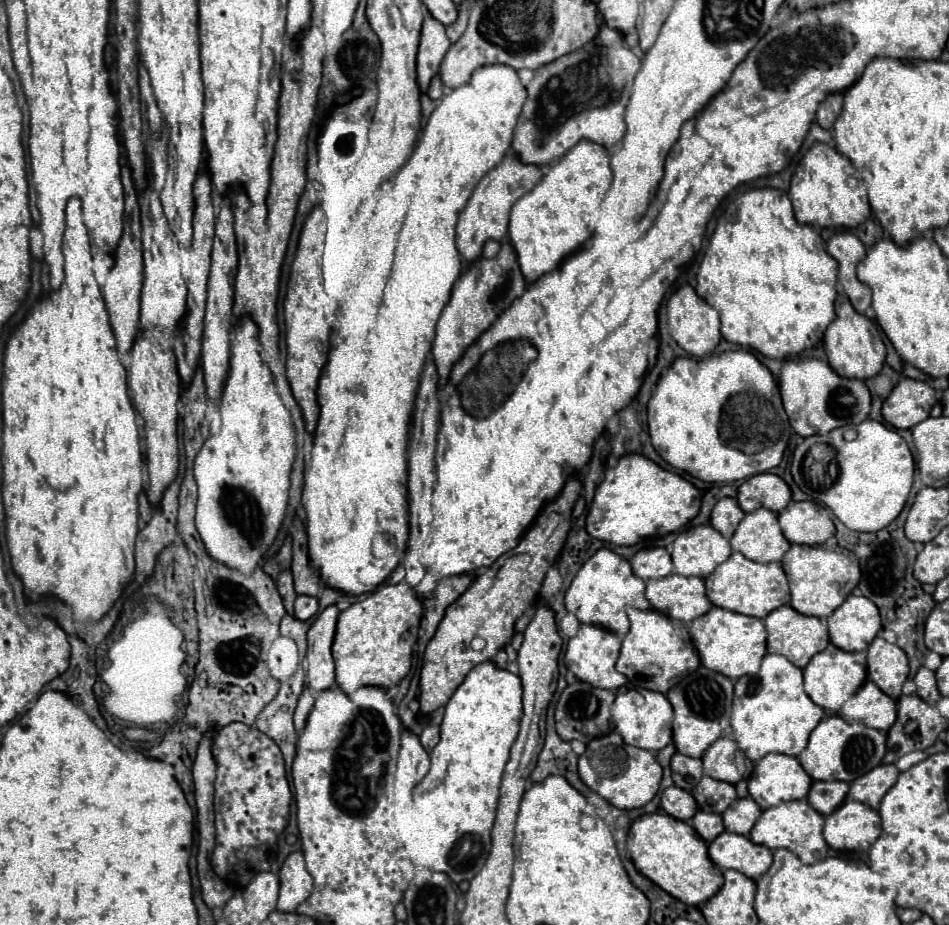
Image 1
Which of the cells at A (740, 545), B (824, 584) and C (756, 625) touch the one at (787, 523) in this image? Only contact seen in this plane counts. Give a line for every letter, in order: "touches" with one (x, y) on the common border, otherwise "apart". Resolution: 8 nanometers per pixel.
A: touches (782, 530)
B: touches (810, 544)
C: apart

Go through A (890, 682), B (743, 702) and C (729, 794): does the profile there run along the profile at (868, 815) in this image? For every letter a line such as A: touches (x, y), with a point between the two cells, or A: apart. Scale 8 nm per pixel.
A: apart
B: apart
C: apart

